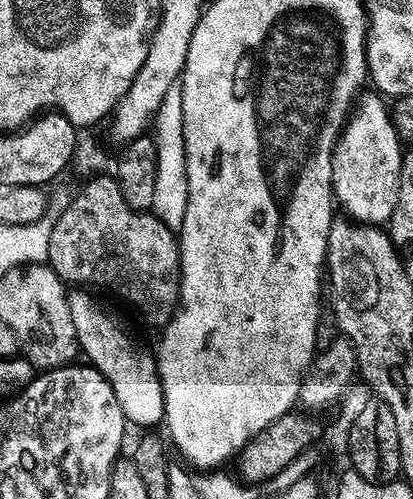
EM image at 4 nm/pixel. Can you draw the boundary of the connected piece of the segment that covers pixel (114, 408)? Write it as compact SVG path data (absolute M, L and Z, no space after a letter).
M76 363L42 373L46 379L46 411L50 413L46 413L44 425L40 419L36 427L41 435L30 435L30 439L40 439L42 445L56 455L56 459L50 461L54 463L50 467L54 467L56 475L69 476L67 461L72 455L68 450L82 449L76 457L91 467L85 469L82 477L86 481L98 481L102 477L102 467L115 465L124 445L128 422L114 389L100 371L91 365L79 365Z

